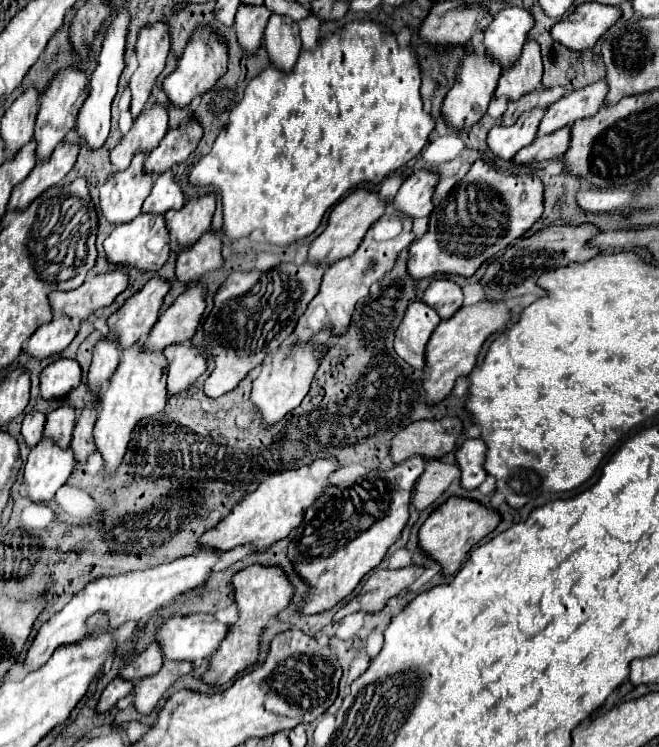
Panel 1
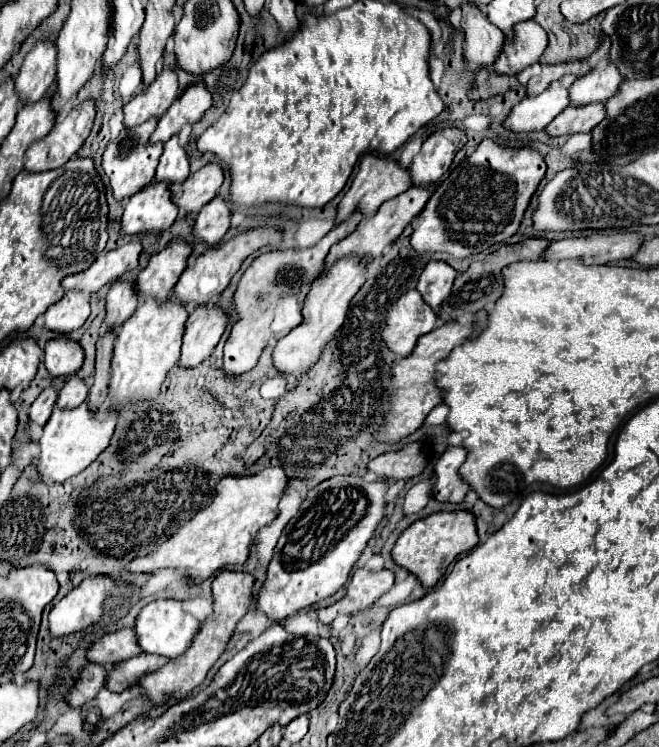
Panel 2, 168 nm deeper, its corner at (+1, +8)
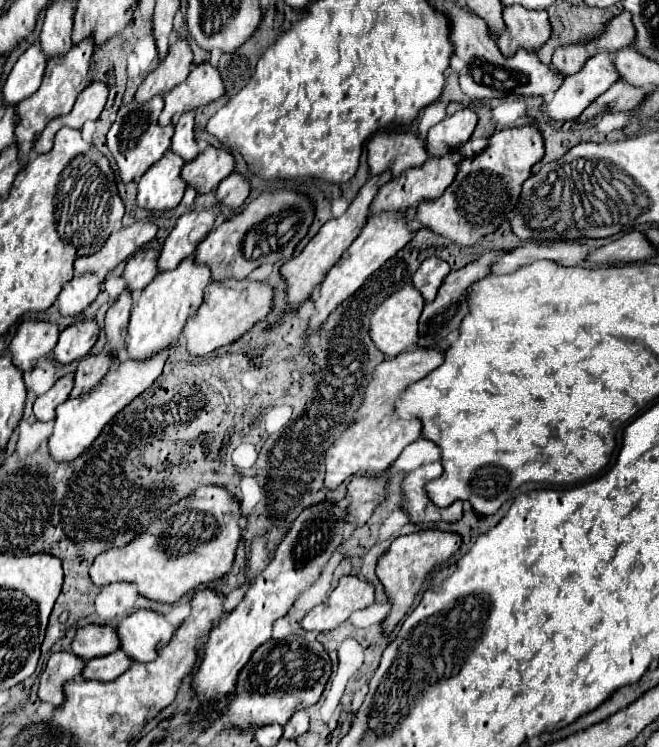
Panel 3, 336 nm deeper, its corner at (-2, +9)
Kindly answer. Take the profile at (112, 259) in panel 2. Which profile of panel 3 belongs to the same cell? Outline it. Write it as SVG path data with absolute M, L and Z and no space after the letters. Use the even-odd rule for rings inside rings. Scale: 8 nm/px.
M136 222L128 228L122 228L114 232L102 250L92 256L78 258L74 262L74 274L98 274L104 276L106 272L112 272L120 262L128 260L128 256L140 252L154 236L156 236L156 224L154 222Z

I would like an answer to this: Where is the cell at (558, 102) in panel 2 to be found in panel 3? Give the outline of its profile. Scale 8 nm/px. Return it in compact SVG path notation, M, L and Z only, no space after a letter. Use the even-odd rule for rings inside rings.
M600 52L600 54L592 56L592 58L586 62L586 66L582 66L582 70L580 70L578 74L566 76L564 82L562 82L562 86L560 86L556 92L552 92L552 94L548 94L548 96L544 98L540 110L542 110L550 120L556 120L556 122L574 120L574 118L578 118L578 116L584 112L584 108L588 108L588 104L590 104L596 96L600 96L602 92L606 92L618 78L620 78L620 76L618 76L618 72L614 70L614 66L612 66L612 62L610 62L610 54Z

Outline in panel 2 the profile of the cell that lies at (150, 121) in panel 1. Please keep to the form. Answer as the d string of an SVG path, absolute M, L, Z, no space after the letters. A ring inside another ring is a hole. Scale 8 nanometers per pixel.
M163 69L151 85L137 93L129 103L125 103L125 127L135 127L147 121L151 115L161 117L163 111L179 97L179 83L175 69Z

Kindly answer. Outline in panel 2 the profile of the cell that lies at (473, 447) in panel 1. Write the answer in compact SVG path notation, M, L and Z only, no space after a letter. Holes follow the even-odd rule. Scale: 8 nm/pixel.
M449 447L433 463L433 489L431 497L441 503L461 503L467 493L467 483L459 483L459 463L463 463L463 447Z

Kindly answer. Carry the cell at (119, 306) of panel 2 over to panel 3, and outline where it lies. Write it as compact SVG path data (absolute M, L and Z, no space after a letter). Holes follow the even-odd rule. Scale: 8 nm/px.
M140 250L136 256L132 256L126 262L122 278L126 280L126 288L132 296L138 296L156 276L156 260L158 252L154 250Z

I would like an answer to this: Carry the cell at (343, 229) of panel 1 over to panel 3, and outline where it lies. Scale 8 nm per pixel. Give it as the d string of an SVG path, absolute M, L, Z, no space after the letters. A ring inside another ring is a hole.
M380 132L368 142L370 176L380 176L386 170L396 178L398 174L418 168L428 160L424 142L412 132Z

